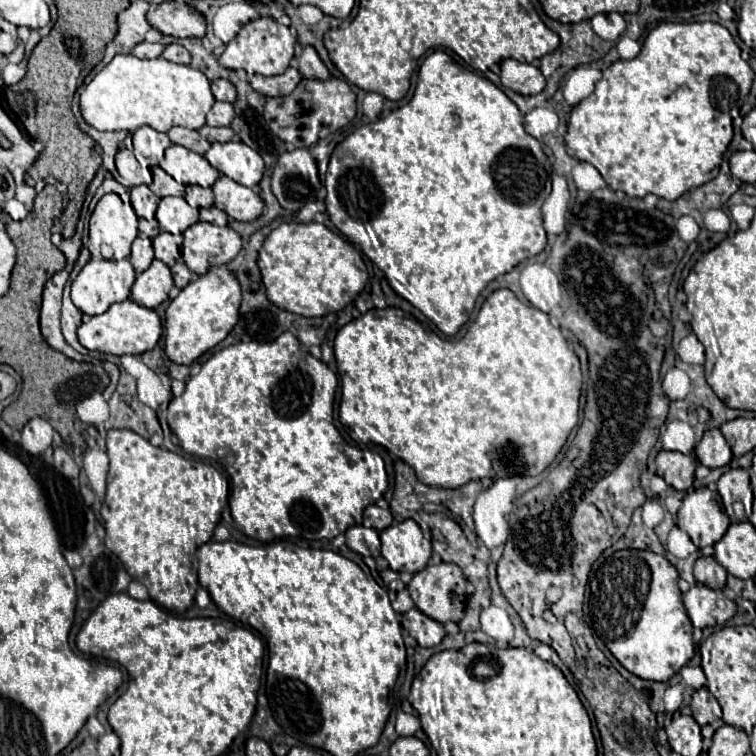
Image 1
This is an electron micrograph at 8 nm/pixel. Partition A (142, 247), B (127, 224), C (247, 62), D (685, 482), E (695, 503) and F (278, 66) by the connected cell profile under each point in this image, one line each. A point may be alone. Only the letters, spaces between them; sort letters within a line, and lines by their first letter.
A
B
C F
D
E

